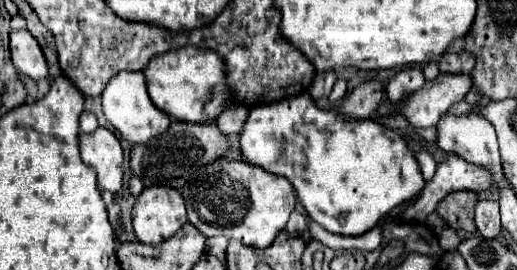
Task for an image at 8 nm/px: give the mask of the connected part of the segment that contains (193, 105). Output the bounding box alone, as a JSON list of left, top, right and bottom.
[144,45,230,121]

